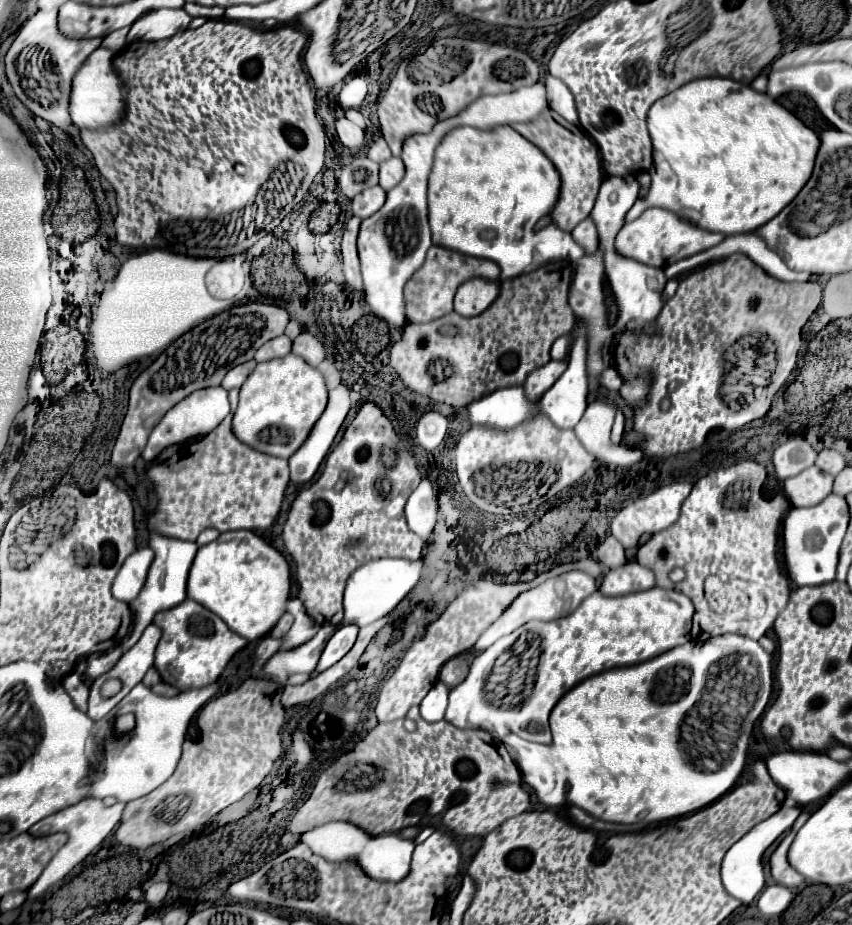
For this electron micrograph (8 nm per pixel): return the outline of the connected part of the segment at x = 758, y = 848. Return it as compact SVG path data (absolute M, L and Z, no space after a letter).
M783 805L775 815L771 815L769 819L765 819L763 823L757 823L745 837L741 837L723 857L723 865L721 865L721 879L723 885L727 889L729 895L733 895L735 899L743 901L745 905L749 905L765 887L765 873L763 873L763 855L765 851L785 833L793 827L793 823L797 821L801 809L799 807L787 807Z

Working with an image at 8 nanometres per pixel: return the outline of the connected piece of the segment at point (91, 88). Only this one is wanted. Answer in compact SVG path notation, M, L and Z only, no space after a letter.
M99 47L93 51L87 61L83 63L81 71L73 77L73 91L71 91L71 119L79 129L101 129L111 127L123 117L125 111L125 89L121 85L119 75L115 73L113 65L113 51Z

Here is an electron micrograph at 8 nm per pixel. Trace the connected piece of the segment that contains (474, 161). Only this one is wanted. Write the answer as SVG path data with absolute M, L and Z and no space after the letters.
M455 127L435 149L435 163L429 175L429 225L433 243L495 261L501 267L501 279L531 273L557 259L577 259L577 243L571 233L561 231L555 223L535 231L537 219L551 215L557 205L559 179L549 157L515 129L497 127L497 131L481 131L473 127Z

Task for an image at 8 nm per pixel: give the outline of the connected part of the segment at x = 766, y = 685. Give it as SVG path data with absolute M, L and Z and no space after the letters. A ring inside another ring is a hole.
M719 635L703 643L689 641L641 665L593 675L565 693L551 711L551 745L525 741L517 735L507 735L503 745L545 807L575 805L611 823L677 819L711 805L735 785L745 767L753 723L765 711L771 691L773 655L757 641L743 635ZM709 695L731 695L731 719L719 717L713 709L695 709L709 707Z

